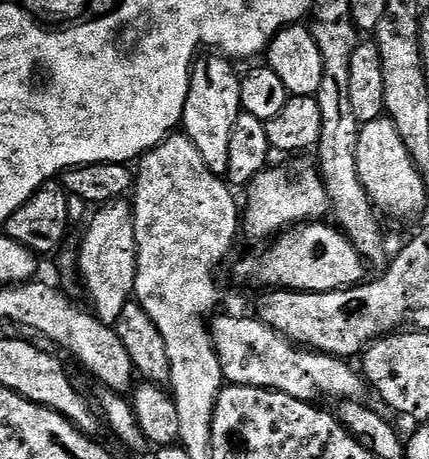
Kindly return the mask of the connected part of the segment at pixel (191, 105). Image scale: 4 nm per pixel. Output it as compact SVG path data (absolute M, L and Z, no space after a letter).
M216 58L208 67L208 81L191 90L183 109L182 125L185 134L202 155L205 163L215 171L222 170L232 157L234 128L242 115L242 86L231 62Z

